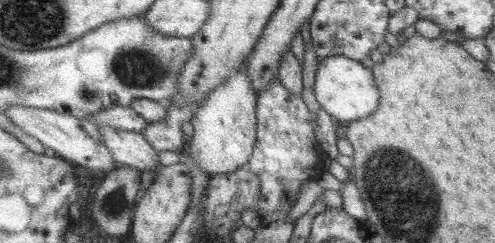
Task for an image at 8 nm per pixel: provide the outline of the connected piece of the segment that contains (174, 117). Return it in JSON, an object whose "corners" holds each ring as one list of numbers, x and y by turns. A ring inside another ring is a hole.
{"corners":[[169,106,169,116,160,122,153,122,145,129,145,136,151,140,157,151,179,152,188,145,189,136,185,133,185,123,191,121,196,112,194,107]]}

